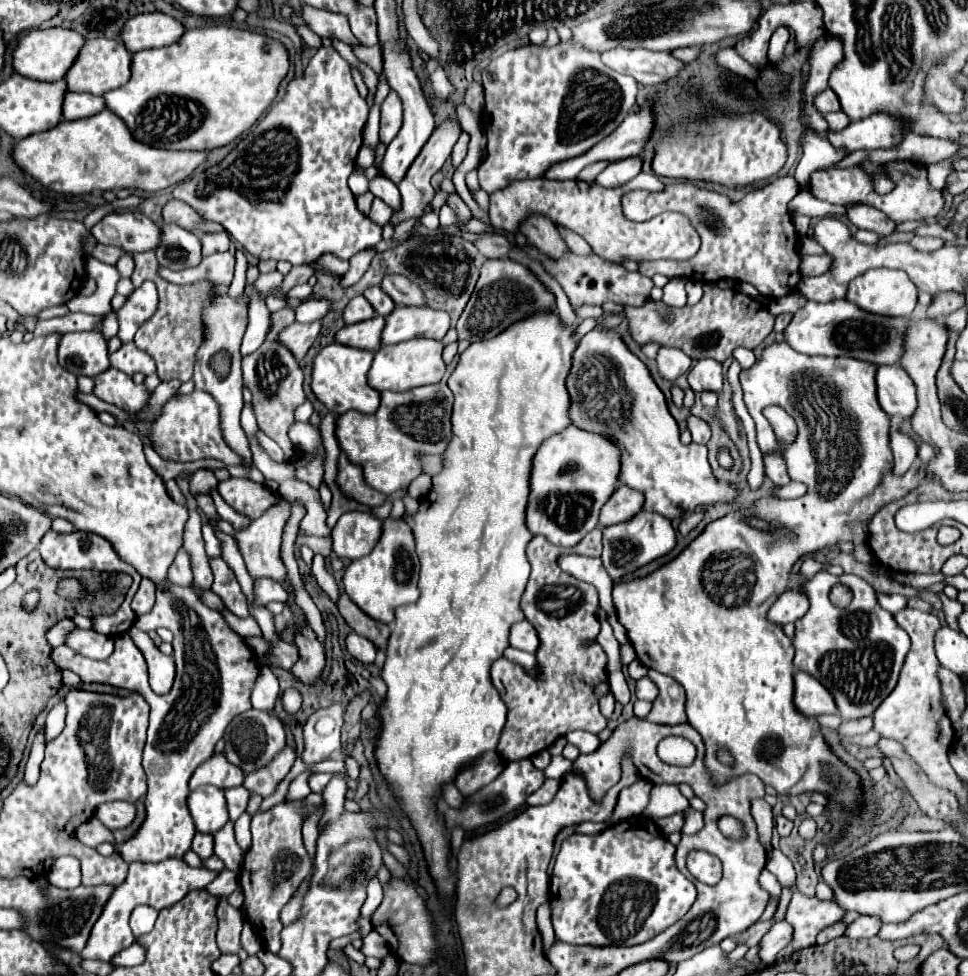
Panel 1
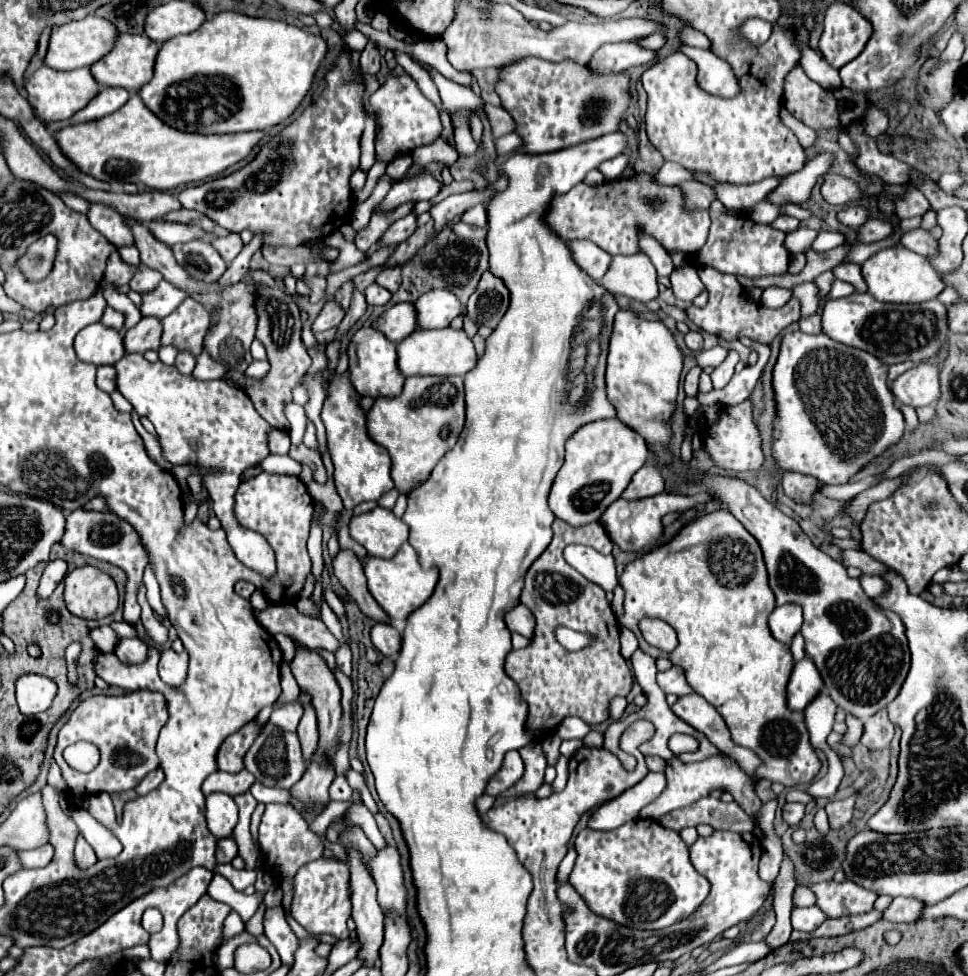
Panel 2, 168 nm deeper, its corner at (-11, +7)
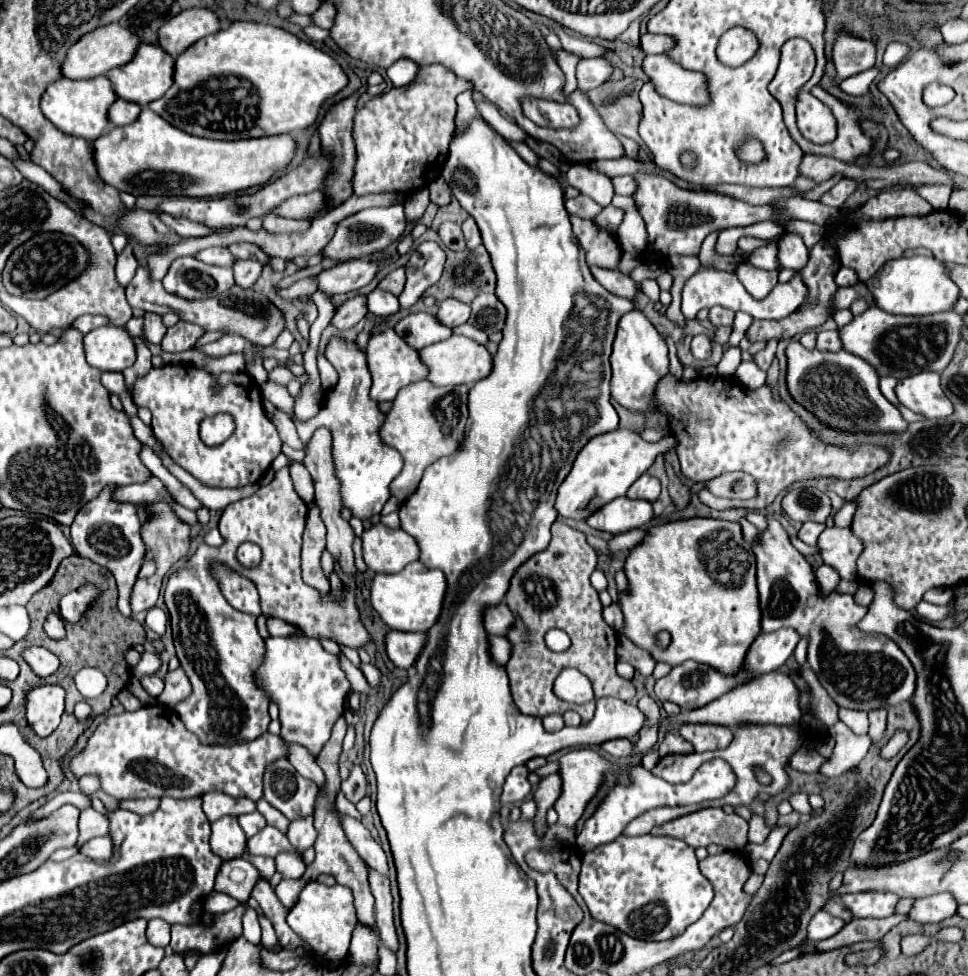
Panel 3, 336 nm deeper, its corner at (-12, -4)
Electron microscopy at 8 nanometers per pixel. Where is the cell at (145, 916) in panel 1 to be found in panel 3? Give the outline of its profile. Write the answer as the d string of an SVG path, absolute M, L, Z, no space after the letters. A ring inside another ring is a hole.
M156 918L148 922L148 930L146 930L146 938L150 944L154 946L162 946L166 948L170 944L170 924Z

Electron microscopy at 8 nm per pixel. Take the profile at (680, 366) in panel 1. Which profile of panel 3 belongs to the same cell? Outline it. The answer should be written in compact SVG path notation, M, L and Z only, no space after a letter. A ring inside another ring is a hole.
M704 334L694 336L692 354L694 354L696 360L708 360L710 354L712 354L712 340L708 336L704 336Z

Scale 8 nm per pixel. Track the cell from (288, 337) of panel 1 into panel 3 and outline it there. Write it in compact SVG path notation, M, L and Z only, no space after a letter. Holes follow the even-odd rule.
M354 296L346 300L334 314L332 324L338 330L348 330L356 326L364 316L368 316L368 306L366 306L366 296Z

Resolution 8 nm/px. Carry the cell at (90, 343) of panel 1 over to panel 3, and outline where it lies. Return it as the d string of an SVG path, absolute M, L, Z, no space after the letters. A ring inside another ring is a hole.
M100 326L84 336L88 364L106 372L122 372L136 360L136 346L124 328Z

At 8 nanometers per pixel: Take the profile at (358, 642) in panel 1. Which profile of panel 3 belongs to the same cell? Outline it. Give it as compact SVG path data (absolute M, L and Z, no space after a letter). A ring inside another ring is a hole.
M392 630L386 636L386 652L388 658L398 666L398 668L410 668L420 652L426 646L428 636L422 632L398 632Z

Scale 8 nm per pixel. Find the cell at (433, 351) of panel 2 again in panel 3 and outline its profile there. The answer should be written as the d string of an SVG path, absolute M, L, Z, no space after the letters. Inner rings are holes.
M452 334L448 340L422 348L420 354L422 354L424 364L430 368L428 380L436 386L458 386L458 384L472 386L476 380L482 380L484 376L488 376L492 372L492 356L486 350L486 346L474 342L466 336Z

